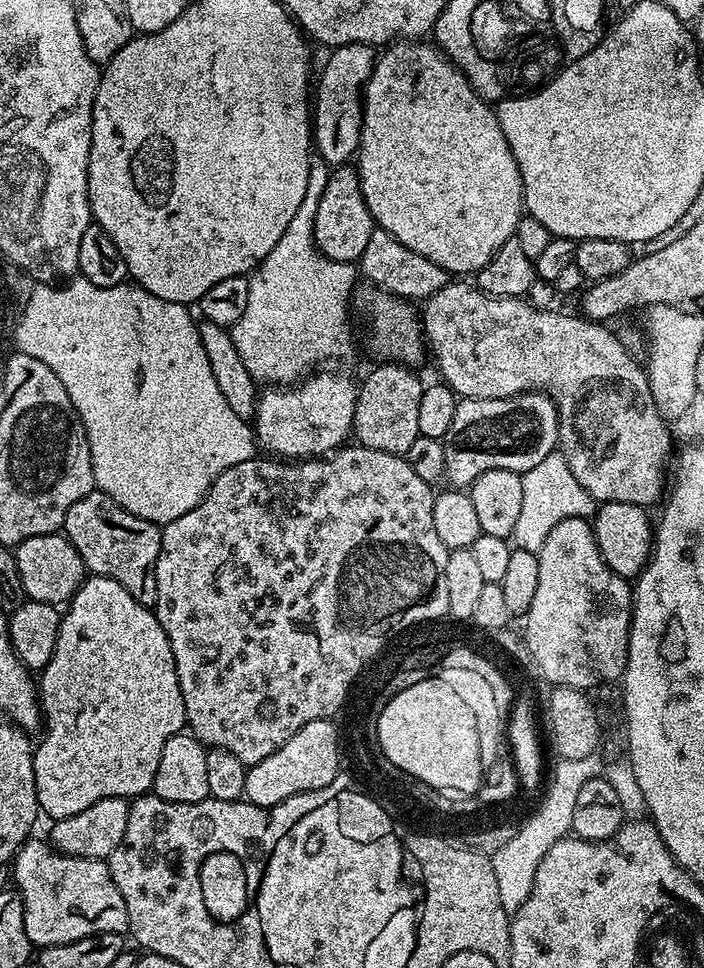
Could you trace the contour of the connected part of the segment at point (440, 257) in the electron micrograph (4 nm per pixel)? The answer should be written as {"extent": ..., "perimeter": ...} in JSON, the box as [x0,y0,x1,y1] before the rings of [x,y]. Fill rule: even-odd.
{"extent":[358,42,525,274],"perimeter":[[[393,42],[377,55],[376,65],[370,74],[368,83],[365,84],[362,93],[362,107],[364,121],[360,131],[360,150],[358,153],[358,171],[362,192],[365,196],[366,206],[375,220],[375,227],[386,230],[402,246],[414,250],[416,254],[422,254],[422,258],[430,258],[438,266],[442,266],[450,274],[456,272],[469,272],[475,274],[481,268],[485,268],[498,254],[498,250],[508,240],[516,235],[516,227],[520,217],[525,215],[524,207],[524,183],[522,174],[518,170],[518,162],[514,162],[514,154],[506,142],[506,134],[502,134],[502,126],[498,122],[493,105],[483,100],[474,89],[470,81],[455,67],[440,51],[431,43],[424,42]]]}

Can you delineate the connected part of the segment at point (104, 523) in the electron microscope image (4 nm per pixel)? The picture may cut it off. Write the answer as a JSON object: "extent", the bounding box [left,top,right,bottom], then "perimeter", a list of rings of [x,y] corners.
{"extent":[62,490,161,609],"perimeter":[[[99,490],[86,494],[86,498],[78,498],[78,502],[74,502],[74,506],[70,506],[70,510],[66,510],[62,529],[63,535],[68,537],[74,550],[78,550],[85,569],[91,575],[105,576],[118,582],[118,586],[125,588],[140,605],[151,609],[155,609],[156,595],[158,594],[156,559],[160,553],[161,531],[161,525],[152,524],[146,518],[138,518],[138,514],[130,514],[130,510],[118,506],[118,502],[114,502],[114,498],[110,498]]]}

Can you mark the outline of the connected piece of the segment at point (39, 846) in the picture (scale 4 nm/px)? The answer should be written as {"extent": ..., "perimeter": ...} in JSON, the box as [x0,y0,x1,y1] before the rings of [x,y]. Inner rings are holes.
{"extent":[10,839,127,948],"perimeter":[[[36,839],[25,840],[10,864],[24,903],[26,932],[32,945],[49,948],[99,932],[127,933],[126,902],[118,894],[114,878],[110,878],[107,863],[103,859],[61,855],[51,843]]]}

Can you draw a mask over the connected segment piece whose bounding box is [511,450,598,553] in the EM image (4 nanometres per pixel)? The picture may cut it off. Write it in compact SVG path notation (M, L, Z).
M552 452L538 466L530 466L530 470L522 475L522 511L518 514L518 522L514 525L511 539L515 547L525 548L527 552L539 552L546 542L547 535L564 519L576 517L588 518L595 513L597 501L574 478L574 470L566 462L564 453Z

